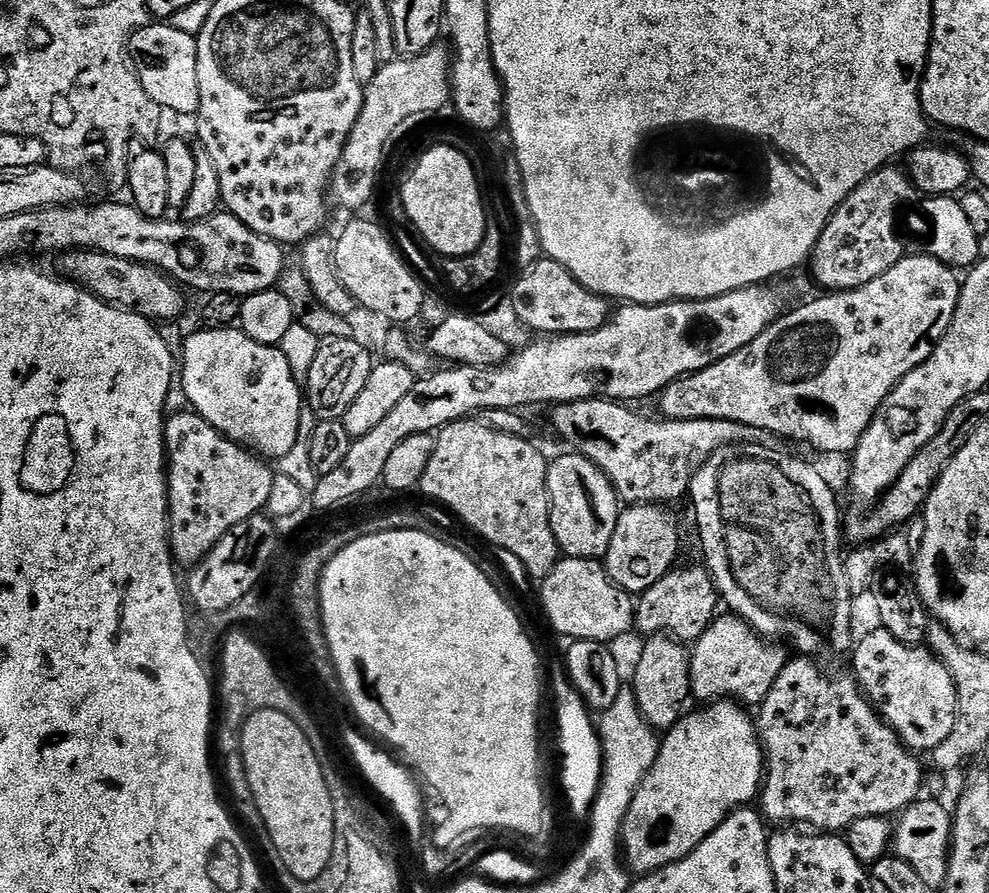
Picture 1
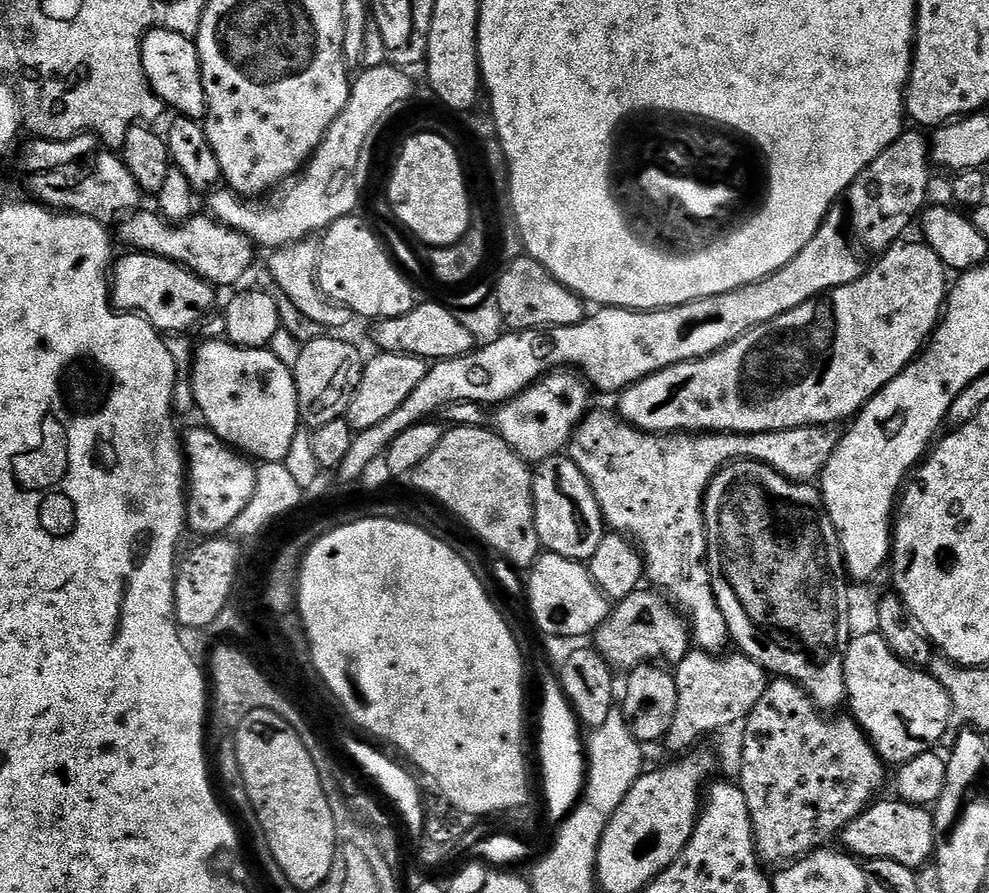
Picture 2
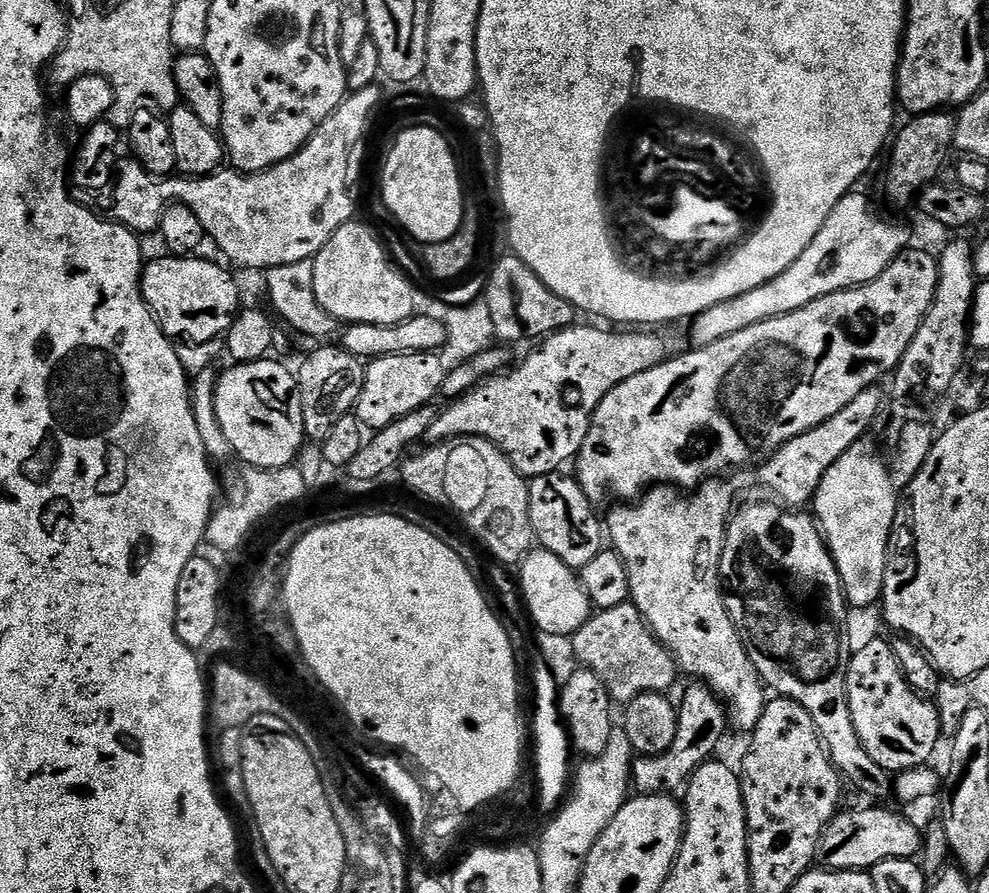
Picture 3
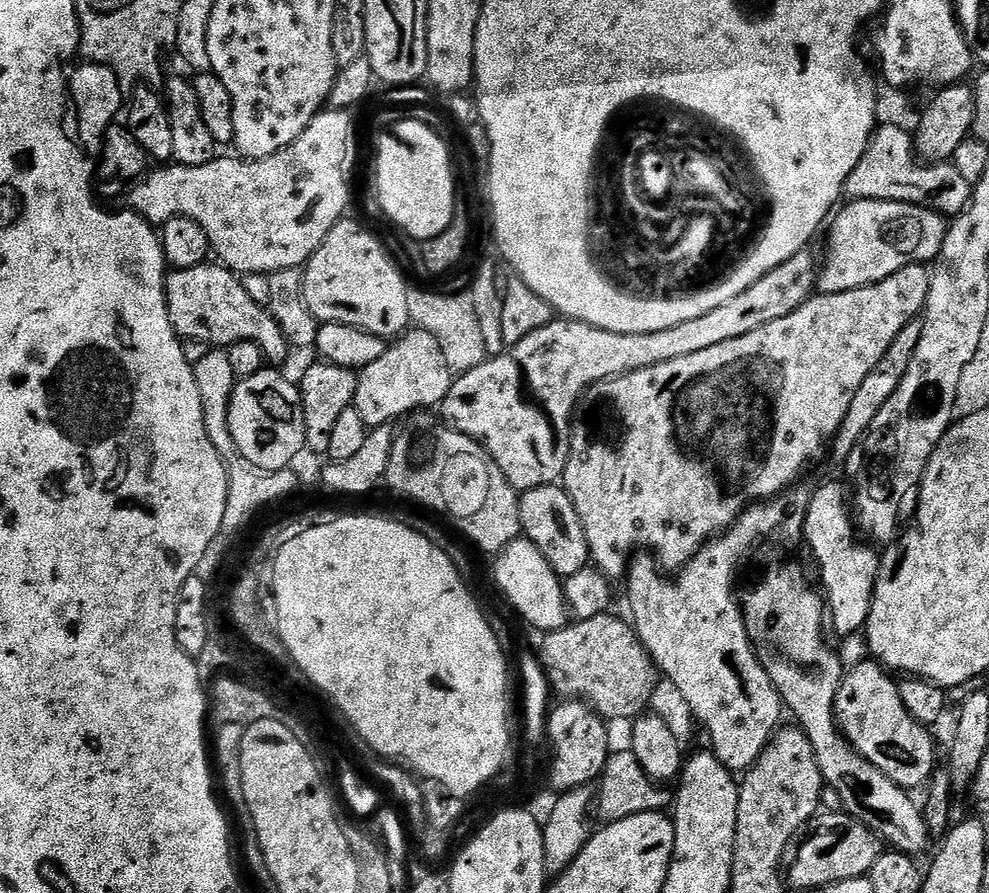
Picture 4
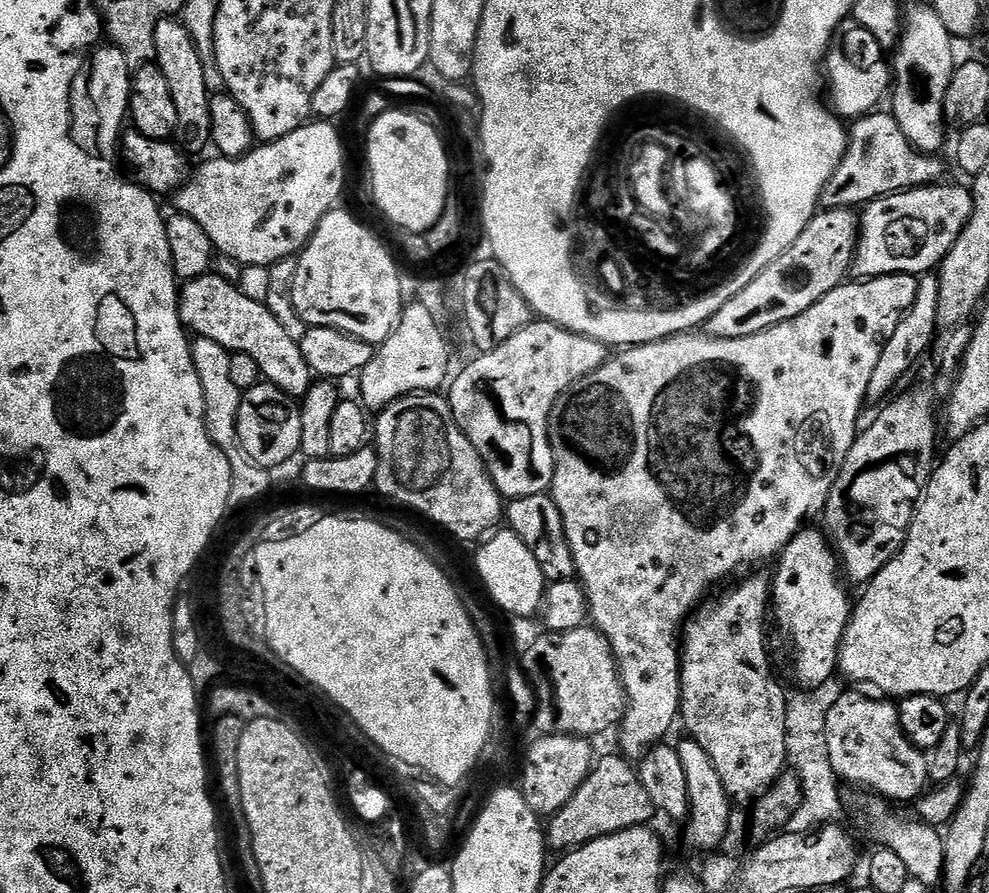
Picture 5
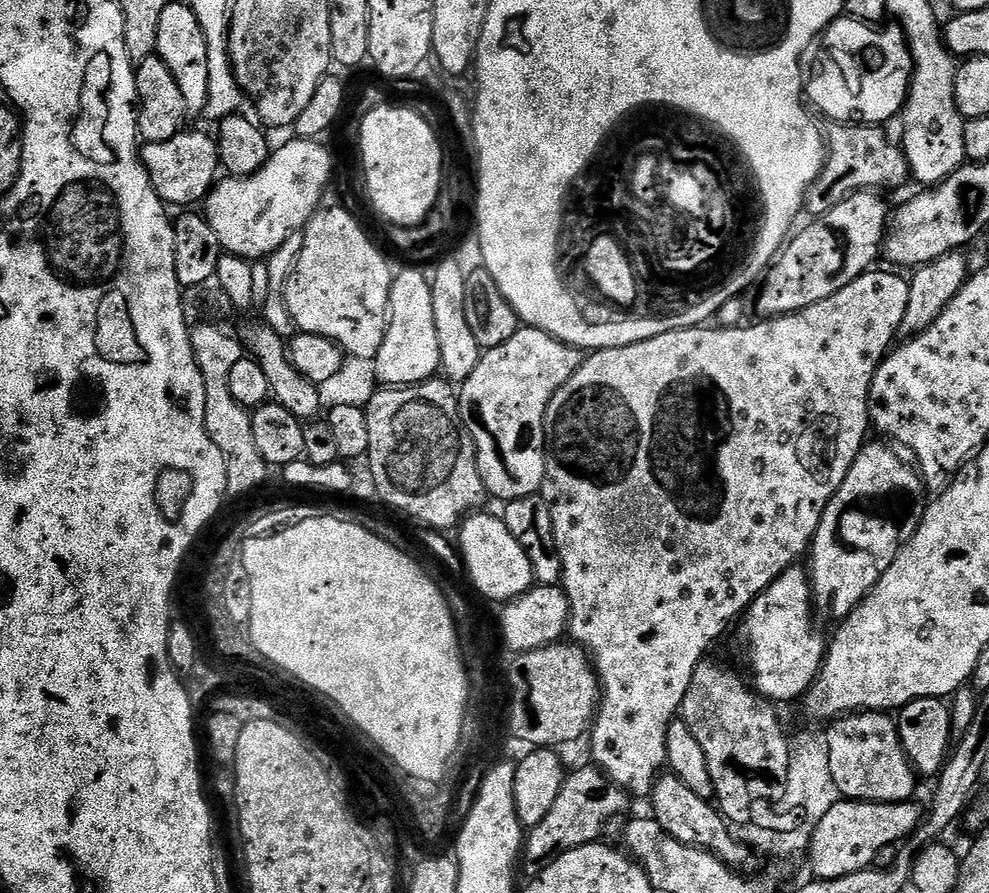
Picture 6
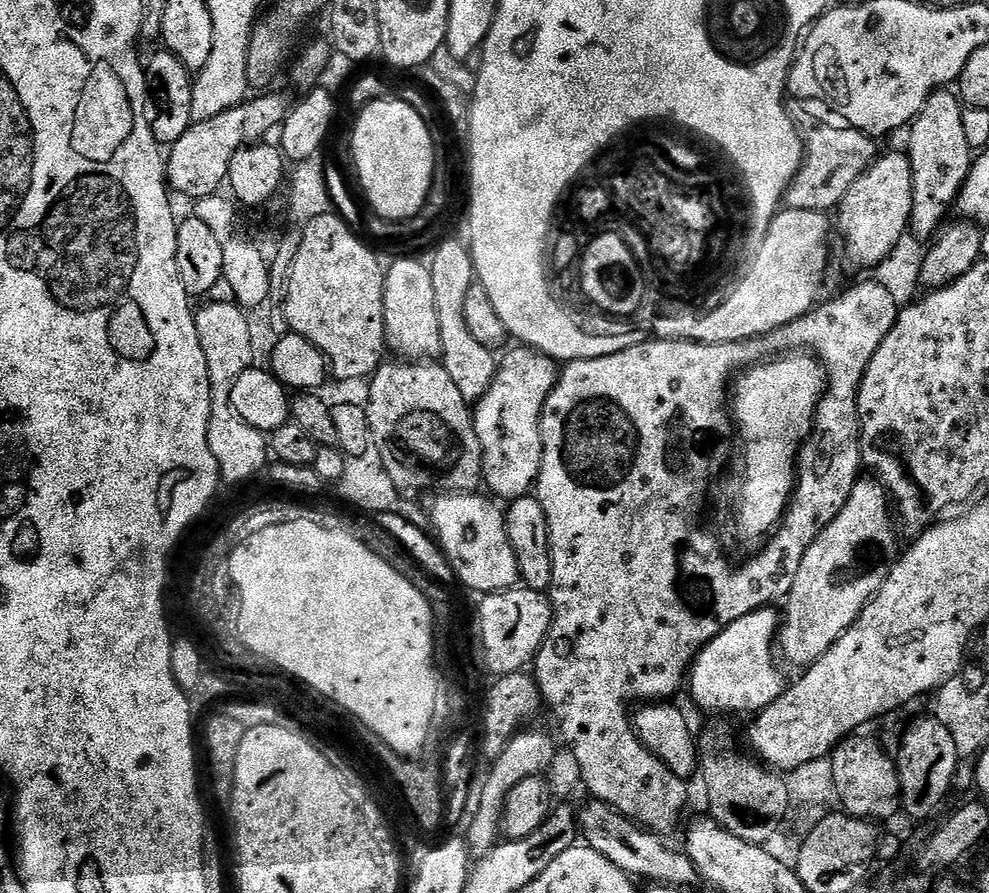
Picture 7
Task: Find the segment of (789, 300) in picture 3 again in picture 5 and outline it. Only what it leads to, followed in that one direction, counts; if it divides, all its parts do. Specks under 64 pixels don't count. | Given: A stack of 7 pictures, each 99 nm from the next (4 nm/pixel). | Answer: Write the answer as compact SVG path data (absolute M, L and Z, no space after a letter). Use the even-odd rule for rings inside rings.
M948 183L910 188L867 205L860 216L860 241L856 244L851 275L860 280L898 274L919 278L939 269L972 213L971 191L960 184Z

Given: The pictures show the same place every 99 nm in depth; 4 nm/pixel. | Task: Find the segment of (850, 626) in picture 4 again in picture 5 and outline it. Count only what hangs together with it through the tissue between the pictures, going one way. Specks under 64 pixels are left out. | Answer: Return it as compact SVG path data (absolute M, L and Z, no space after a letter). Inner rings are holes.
M816 526L801 528L780 553L774 564L776 576L771 577L770 593L774 620L776 616L781 634L792 647L792 672L804 690L815 689L837 675L840 643L844 640L854 607L853 601L848 601L842 568L829 537L819 527L812 527Z

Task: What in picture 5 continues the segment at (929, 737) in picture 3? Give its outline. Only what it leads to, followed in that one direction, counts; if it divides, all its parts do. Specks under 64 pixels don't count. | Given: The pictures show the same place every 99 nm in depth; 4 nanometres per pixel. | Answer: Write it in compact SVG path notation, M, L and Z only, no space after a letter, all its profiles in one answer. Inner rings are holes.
M846 690L830 710L824 730L830 763L841 781L849 780L850 783L857 784L860 790L867 790L889 802L915 802L924 795L930 784L927 772L929 757L924 757L927 755L918 746L914 746L914 742L910 742L910 738L902 730L899 707L891 699L872 696Z

